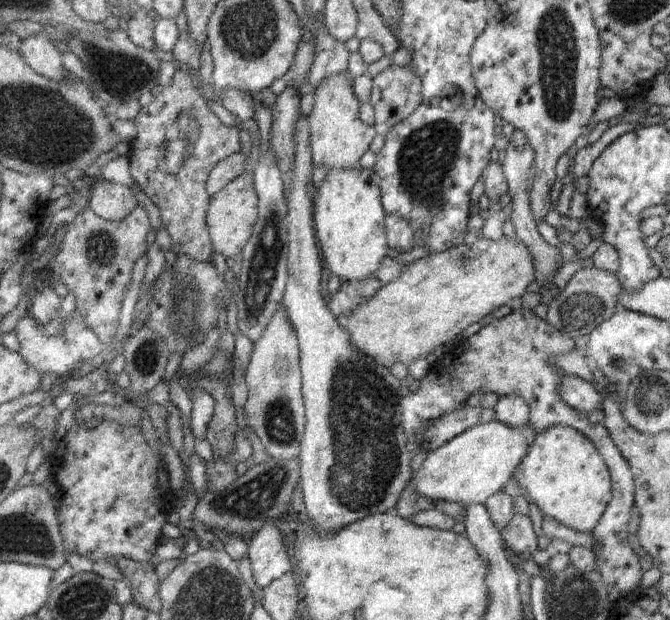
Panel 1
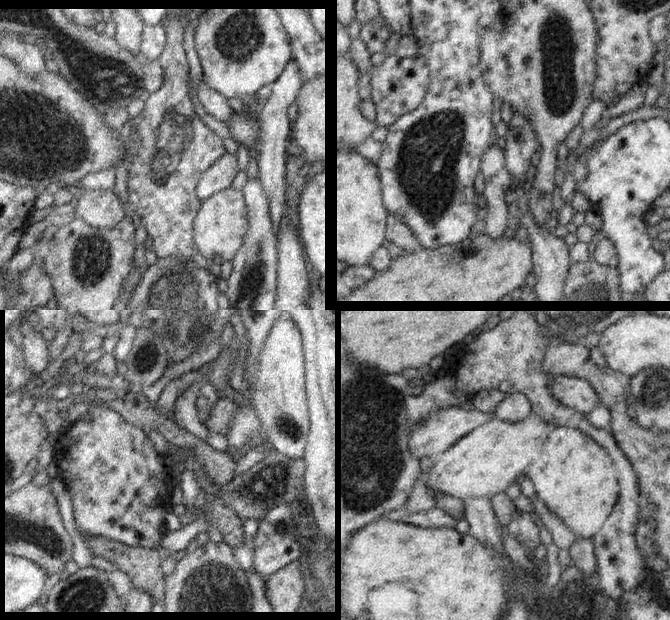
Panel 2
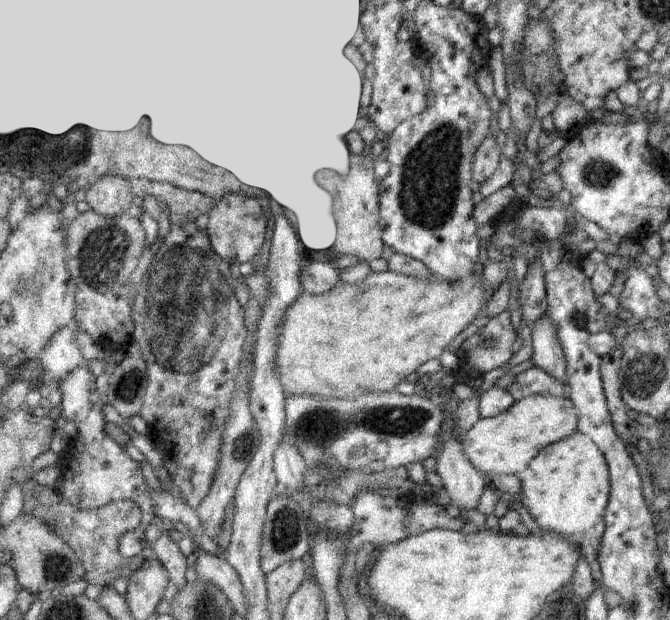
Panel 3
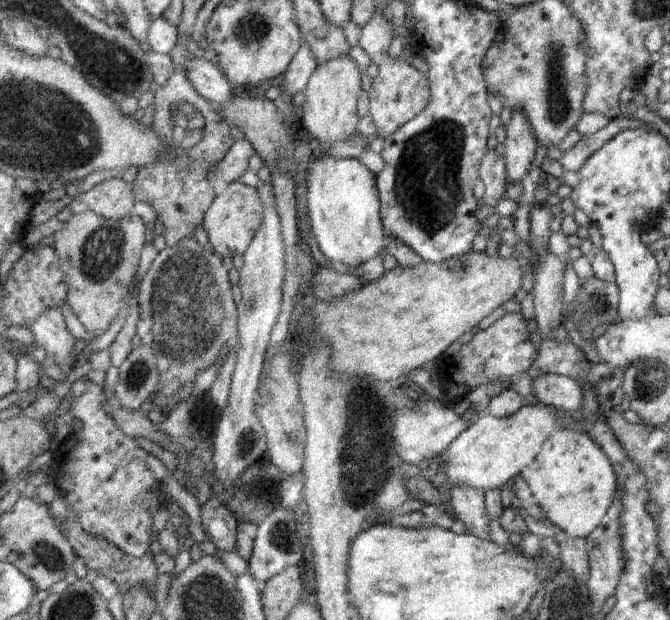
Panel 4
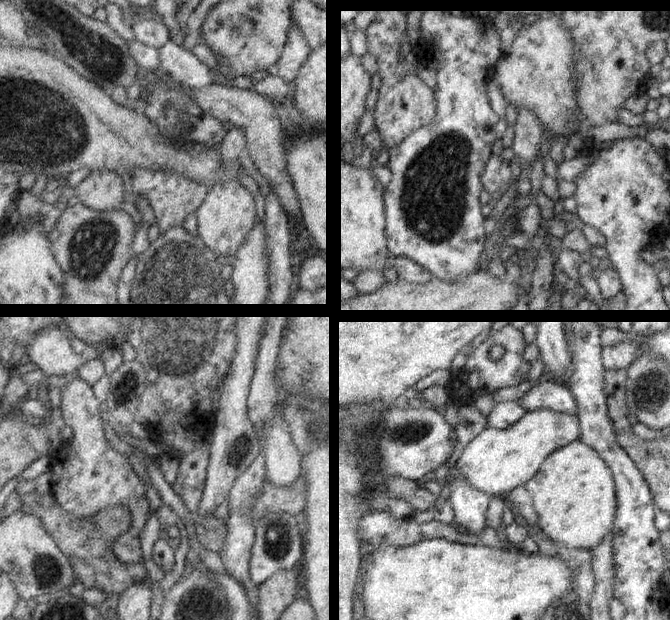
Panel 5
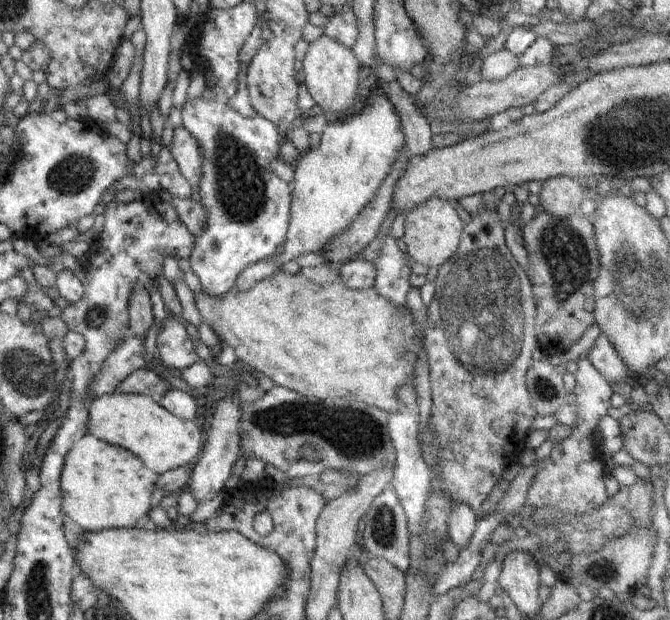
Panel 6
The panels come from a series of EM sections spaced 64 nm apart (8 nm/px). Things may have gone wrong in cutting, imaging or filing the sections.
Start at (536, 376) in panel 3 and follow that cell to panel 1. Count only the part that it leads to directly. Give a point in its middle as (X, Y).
(577, 394)

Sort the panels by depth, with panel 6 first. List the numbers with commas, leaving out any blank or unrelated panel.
6, 3, 5, 4, 2, 1

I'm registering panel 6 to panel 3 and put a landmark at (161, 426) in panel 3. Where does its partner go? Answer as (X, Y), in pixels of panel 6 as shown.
(508, 426)

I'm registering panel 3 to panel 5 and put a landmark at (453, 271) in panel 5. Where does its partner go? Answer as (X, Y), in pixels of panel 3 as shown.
(447, 261)

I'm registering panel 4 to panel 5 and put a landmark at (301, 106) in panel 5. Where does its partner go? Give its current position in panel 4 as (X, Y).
(310, 113)

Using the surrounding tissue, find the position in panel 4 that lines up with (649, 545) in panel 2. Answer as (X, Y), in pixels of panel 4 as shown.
(644, 545)

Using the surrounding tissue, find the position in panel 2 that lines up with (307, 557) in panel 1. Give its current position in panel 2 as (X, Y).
(311, 549)

